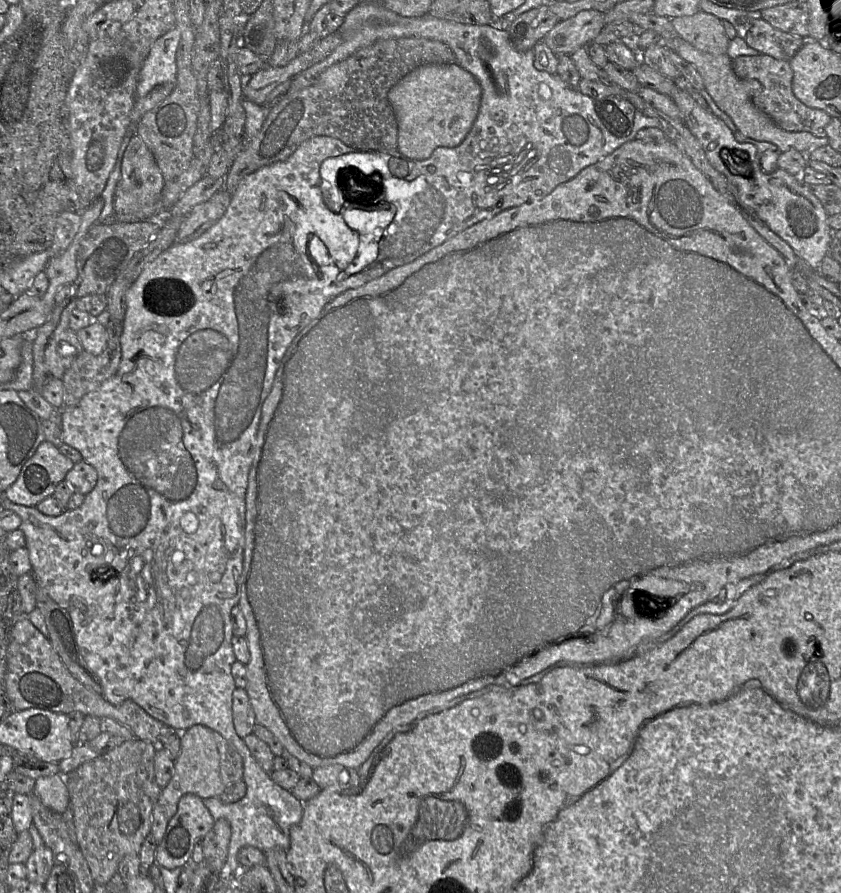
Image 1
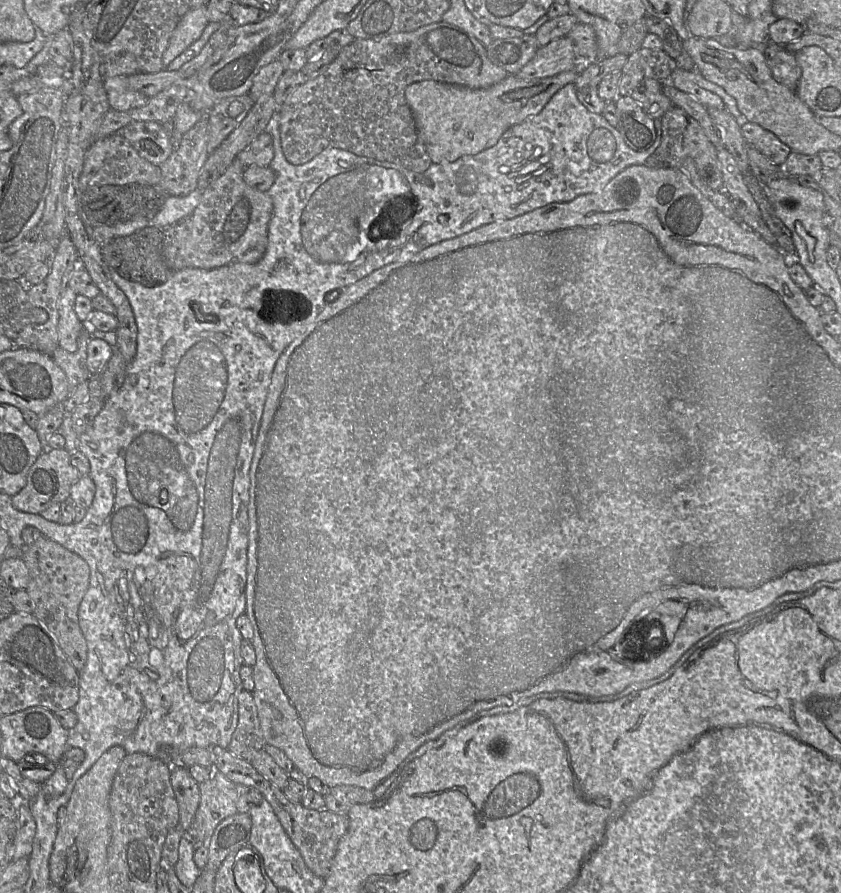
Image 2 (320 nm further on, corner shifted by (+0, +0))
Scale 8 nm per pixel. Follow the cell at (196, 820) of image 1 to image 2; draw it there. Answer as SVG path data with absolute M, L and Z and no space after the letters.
M211 769L211 777L199 784L200 803L191 827L185 832L195 845L208 843L216 826L237 812L240 787L220 771Z

